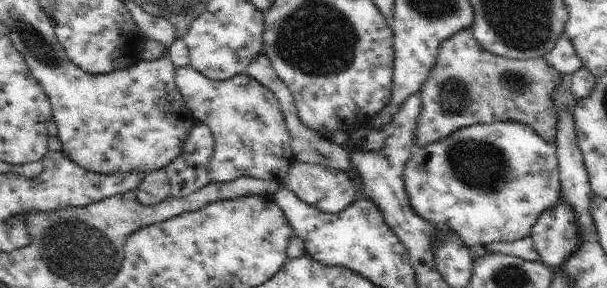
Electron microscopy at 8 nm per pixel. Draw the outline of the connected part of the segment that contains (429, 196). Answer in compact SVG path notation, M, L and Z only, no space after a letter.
M511 121L461 128L444 140L415 151L406 163L403 179L413 211L427 221L435 221L435 225L446 224L457 232L474 253L474 259L491 254L486 251L489 244L529 236L541 213L558 204L562 197L555 143L548 144L526 124Z

